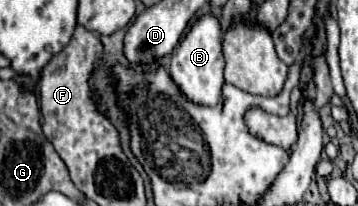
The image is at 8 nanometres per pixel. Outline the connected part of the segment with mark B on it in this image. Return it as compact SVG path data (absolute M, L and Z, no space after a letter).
M203 16L193 24L189 34L179 42L173 52L169 74L173 82L183 90L183 96L201 106L215 106L221 100L221 86L223 86L223 52L221 52L221 30L219 20L213 16Z

